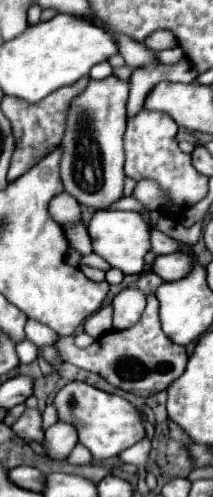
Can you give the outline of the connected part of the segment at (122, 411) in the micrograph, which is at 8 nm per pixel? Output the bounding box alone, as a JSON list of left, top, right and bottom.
[53,382,145,460]

